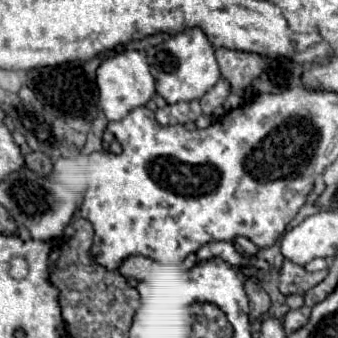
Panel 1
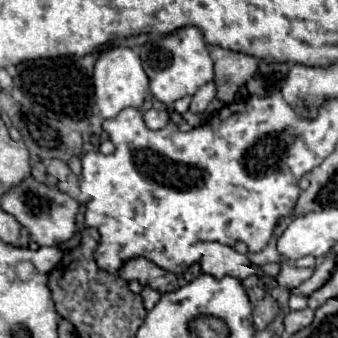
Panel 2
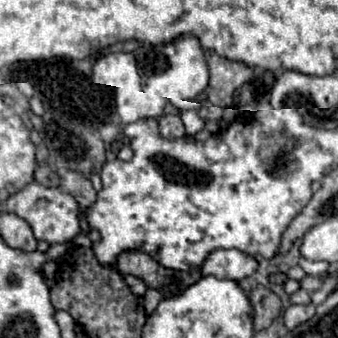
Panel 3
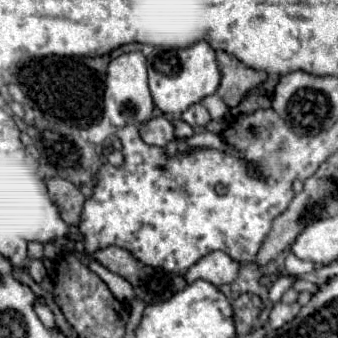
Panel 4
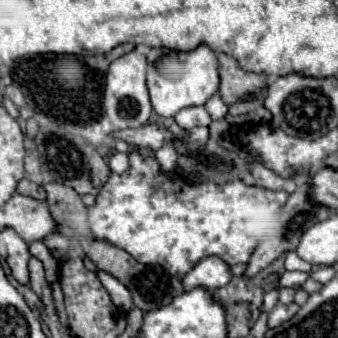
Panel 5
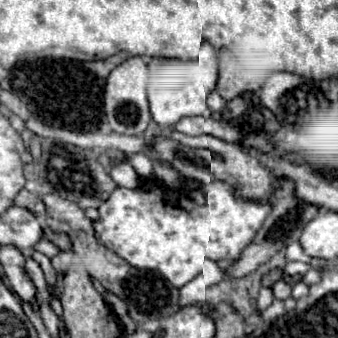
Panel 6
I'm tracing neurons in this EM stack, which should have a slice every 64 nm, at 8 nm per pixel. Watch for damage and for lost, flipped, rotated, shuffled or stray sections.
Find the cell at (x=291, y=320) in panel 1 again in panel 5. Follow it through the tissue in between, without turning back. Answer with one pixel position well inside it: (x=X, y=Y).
(x=282, y=313)

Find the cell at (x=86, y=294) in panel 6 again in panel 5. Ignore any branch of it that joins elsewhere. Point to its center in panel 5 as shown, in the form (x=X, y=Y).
(x=92, y=317)

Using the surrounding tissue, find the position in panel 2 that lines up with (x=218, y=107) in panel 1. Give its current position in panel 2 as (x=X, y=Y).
(x=211, y=103)

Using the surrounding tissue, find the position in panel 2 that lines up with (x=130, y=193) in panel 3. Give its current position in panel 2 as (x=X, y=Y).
(x=111, y=189)

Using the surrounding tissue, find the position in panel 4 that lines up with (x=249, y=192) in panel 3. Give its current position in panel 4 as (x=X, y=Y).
(x=237, y=192)

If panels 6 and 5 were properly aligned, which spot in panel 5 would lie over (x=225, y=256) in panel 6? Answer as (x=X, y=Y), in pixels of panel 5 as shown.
(x=225, y=263)

